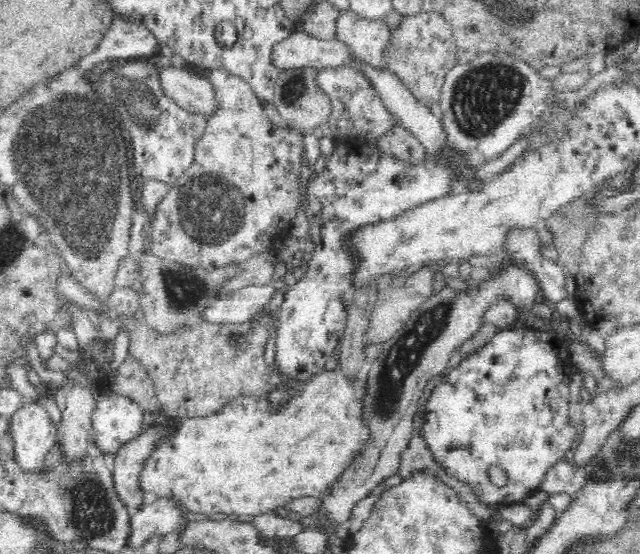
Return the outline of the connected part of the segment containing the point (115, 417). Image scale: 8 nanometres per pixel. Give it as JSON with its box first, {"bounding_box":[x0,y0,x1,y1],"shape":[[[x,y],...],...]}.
{"bounding_box":[91,392,145,460],"shape":[[[111,392],[107,395],[96,396],[91,435],[96,438],[97,450],[103,454],[104,458],[110,460],[123,448],[125,443],[132,441],[142,433],[145,427],[143,415],[143,408],[127,396]]]}

